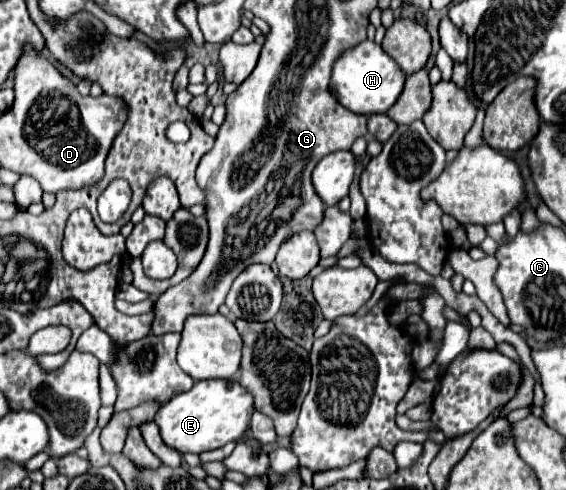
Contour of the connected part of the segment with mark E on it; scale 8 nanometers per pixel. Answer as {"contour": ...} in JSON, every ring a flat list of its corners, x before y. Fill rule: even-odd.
{"contour":[[206,379,162,405,154,417,166,445,180,453,202,453,238,441,250,427,254,397,236,379]]}

